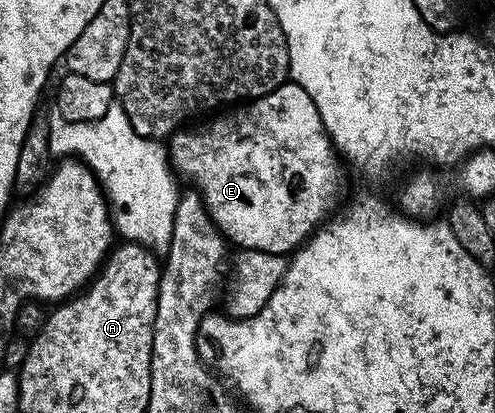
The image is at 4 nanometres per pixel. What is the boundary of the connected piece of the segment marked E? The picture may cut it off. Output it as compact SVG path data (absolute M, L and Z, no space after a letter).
M286 81L262 99L254 99L221 114L213 117L218 119L211 120L209 127L201 127L198 131L178 129L168 136L170 164L182 180L193 182L190 184L201 194L213 224L230 244L238 243L236 246L246 251L288 256L326 222L329 207L338 206L339 156L329 141L319 109L315 109L315 101L307 97L307 89Z

